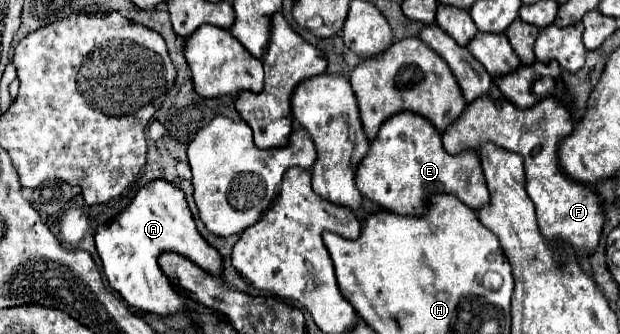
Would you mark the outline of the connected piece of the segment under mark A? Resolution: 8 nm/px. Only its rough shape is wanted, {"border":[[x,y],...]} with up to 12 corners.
{"border":[[156,179],[94,241],[110,287],[156,315],[210,313],[158,265],[222,275],[186,197]]}

